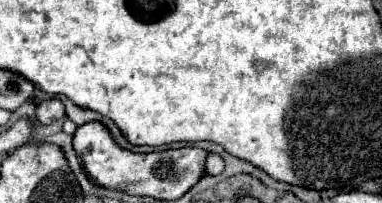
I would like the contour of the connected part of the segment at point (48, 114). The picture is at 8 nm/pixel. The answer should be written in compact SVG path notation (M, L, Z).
M58 98L40 102L36 106L36 120L40 124L52 124L54 120L60 120L60 118L64 118L64 104Z

